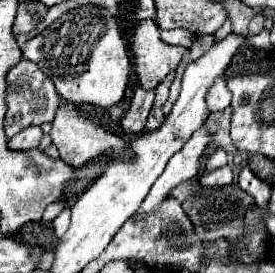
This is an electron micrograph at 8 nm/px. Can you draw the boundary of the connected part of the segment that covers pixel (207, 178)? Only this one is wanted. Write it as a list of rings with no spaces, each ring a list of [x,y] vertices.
[[[225,165],[221,169],[213,169],[213,171],[207,171],[199,177],[199,183],[203,187],[219,187],[219,185],[227,185],[233,181],[233,171]]]

